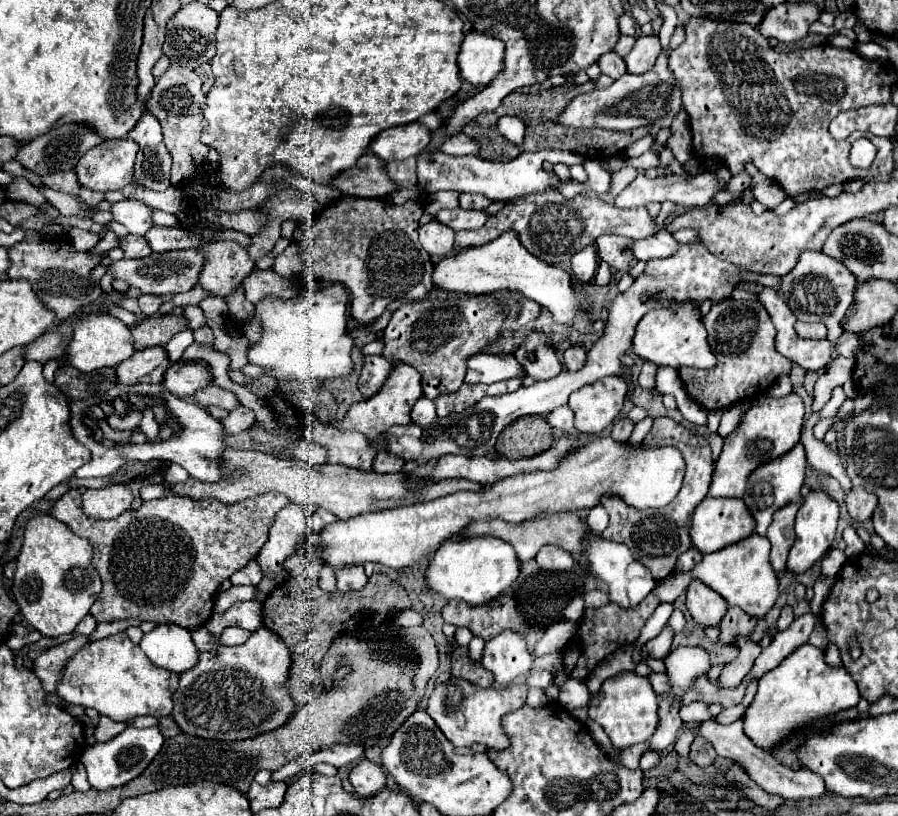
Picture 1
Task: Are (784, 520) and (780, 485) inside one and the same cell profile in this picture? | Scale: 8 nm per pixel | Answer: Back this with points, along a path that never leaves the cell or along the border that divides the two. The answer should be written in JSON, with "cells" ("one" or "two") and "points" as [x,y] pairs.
{"cells":"two","points":[[766,536],[767,530],[772,524],[774,513],[777,513],[778,509],[786,508],[789,504],[795,504],[799,496],[803,495]]}

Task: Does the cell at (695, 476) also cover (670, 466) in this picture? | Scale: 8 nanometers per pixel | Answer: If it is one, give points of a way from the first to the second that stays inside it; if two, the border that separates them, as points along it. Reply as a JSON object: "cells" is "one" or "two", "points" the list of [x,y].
{"cells":"two","points":[[634,507],[638,509],[665,507],[680,492],[685,475],[686,464],[684,458],[682,453],[675,447],[643,448]]}

